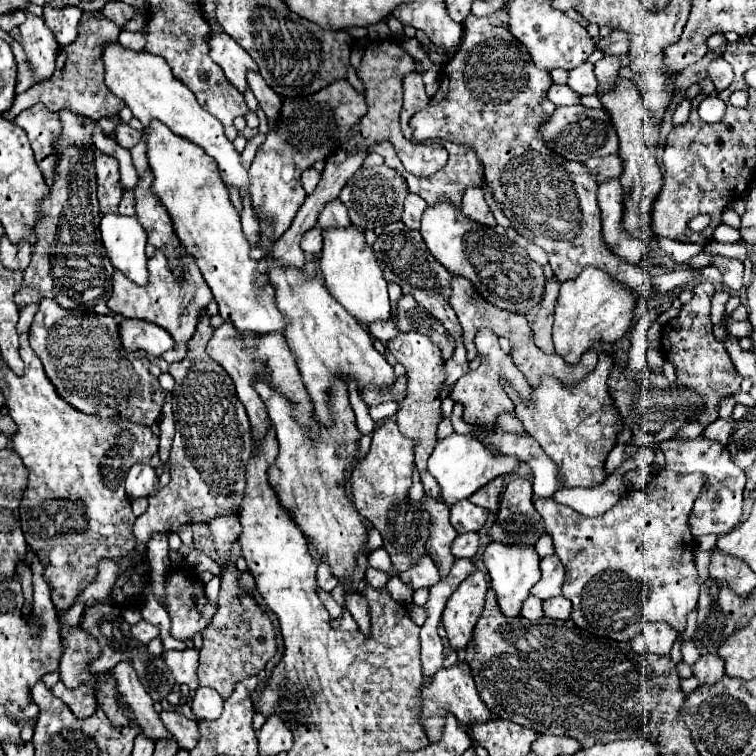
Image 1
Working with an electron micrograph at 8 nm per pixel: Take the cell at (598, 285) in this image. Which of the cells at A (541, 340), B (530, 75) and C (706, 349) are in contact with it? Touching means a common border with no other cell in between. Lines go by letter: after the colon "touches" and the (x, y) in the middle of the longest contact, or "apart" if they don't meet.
A: touches (553, 319)
B: touches (609, 275)
C: apart

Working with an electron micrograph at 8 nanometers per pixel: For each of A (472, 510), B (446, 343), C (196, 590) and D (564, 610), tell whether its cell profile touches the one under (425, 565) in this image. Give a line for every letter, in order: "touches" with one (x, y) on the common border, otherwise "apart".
A: apart
B: apart
C: apart
D: apart

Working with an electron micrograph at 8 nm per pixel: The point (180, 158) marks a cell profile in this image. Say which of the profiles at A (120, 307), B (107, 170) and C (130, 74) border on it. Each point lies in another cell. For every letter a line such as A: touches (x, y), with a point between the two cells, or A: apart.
A: touches (201, 274)
B: apart
C: touches (192, 142)

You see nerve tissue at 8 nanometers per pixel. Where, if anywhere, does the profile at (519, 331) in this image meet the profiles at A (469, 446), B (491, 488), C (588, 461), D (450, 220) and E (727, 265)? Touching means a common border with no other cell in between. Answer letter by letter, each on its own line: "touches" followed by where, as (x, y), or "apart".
A: apart
B: apart
C: touches (568, 383)
D: touches (484, 298)
E: apart

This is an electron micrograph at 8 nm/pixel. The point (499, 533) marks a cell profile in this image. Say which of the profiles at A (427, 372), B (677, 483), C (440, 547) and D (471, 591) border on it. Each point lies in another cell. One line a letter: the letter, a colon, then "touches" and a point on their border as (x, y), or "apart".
A: apart
B: touches (539, 514)
C: apart
D: apart

